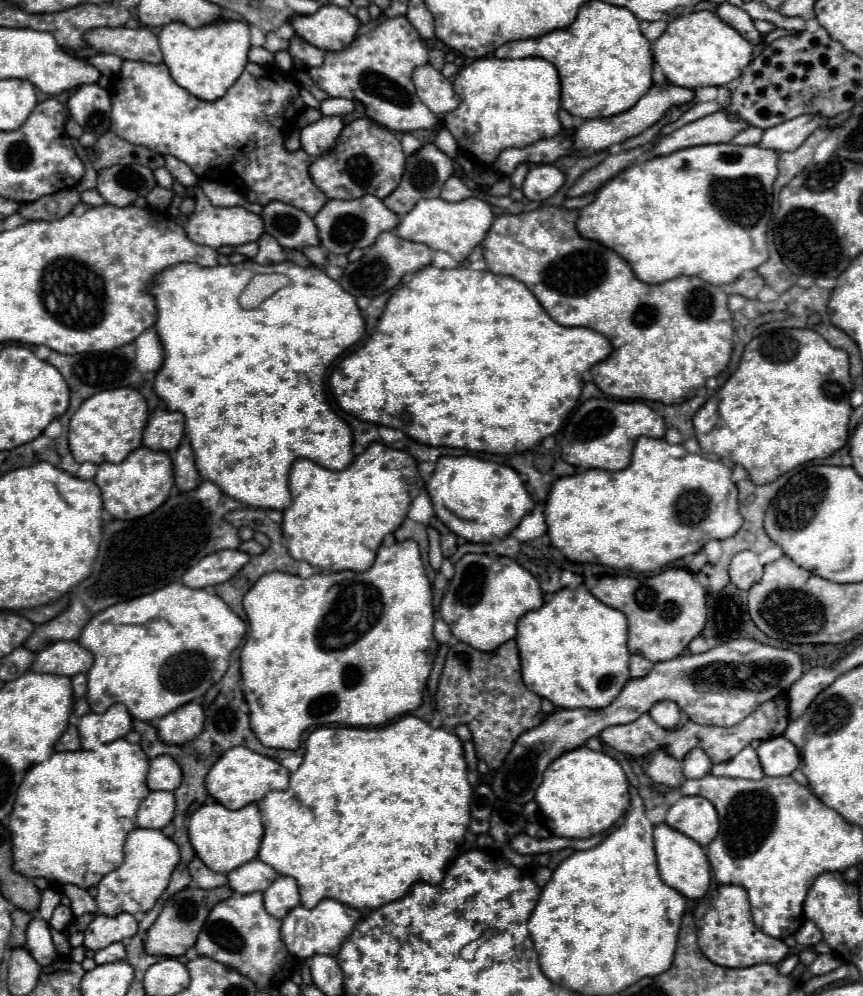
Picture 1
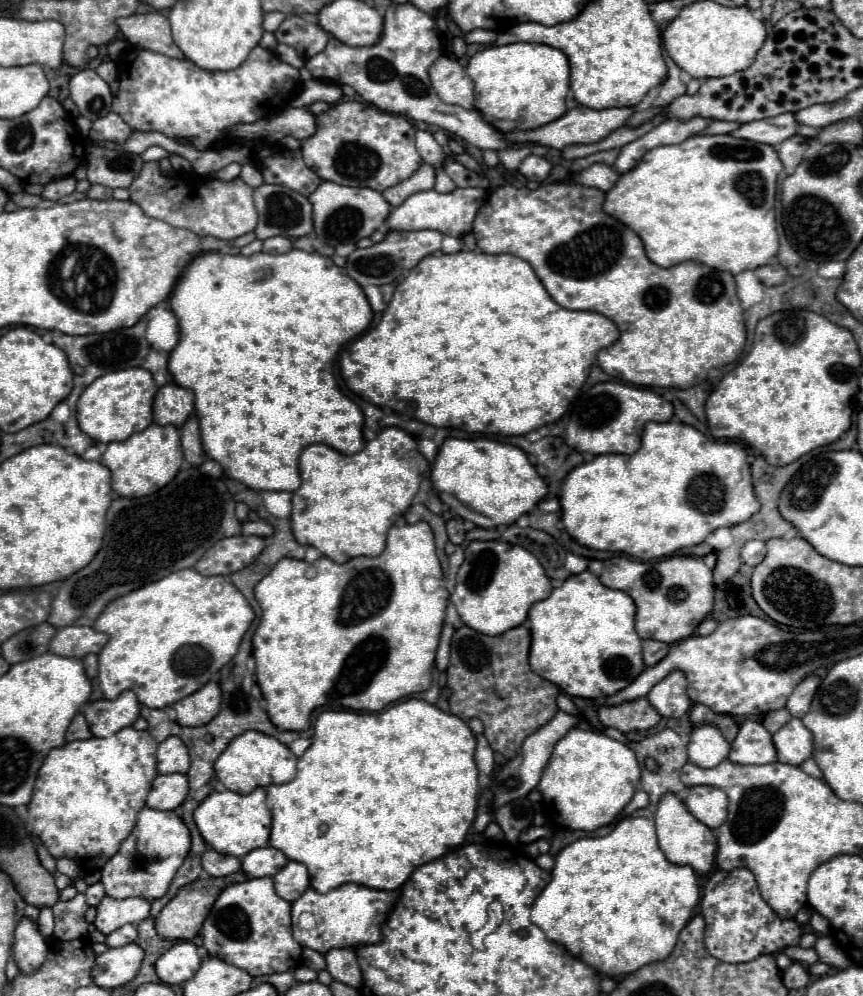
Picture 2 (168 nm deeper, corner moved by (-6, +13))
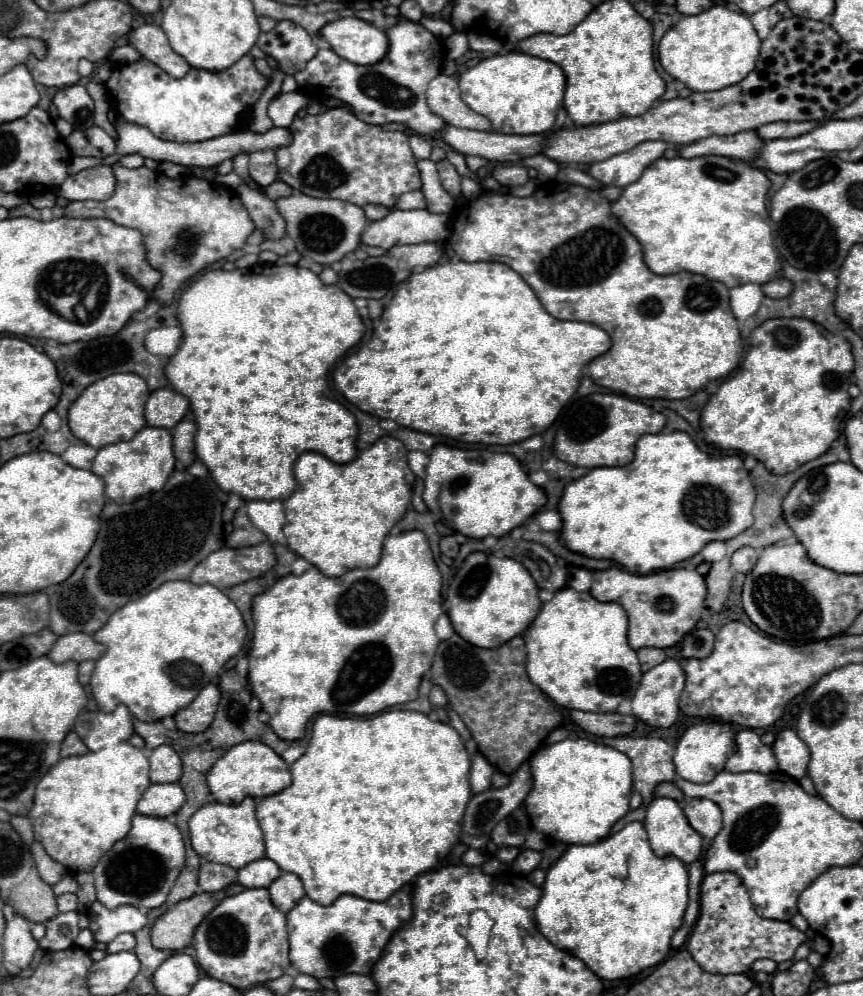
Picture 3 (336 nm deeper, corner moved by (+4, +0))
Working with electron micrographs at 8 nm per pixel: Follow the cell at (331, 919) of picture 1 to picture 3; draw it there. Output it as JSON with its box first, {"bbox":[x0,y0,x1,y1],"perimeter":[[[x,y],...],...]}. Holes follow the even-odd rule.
{"bbox":[288,886,412,978],"perimeter":[[[404,886],[386,902],[370,902],[358,896],[344,894],[330,906],[320,906],[310,898],[302,898],[288,914],[288,942],[290,942],[290,964],[294,970],[302,974],[310,974],[314,978],[336,978],[342,974],[368,974],[372,964],[380,958],[382,948],[390,940],[390,936],[398,930],[398,926],[412,916],[412,886]]]}

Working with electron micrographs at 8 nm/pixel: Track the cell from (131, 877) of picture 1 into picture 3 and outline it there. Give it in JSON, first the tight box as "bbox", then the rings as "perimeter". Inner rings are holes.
{"bbox":[92,814,184,910],"perimeter":[[[136,814],[132,818],[132,830],[128,836],[116,842],[92,870],[96,898],[110,910],[124,904],[136,908],[158,908],[166,900],[182,866],[184,842],[176,824],[166,818]]]}

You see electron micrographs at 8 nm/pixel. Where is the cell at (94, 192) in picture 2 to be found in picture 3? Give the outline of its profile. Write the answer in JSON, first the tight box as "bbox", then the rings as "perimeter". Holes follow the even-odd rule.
{"bbox":[64,164,254,304],"perimeter":[[[114,164],[112,168],[114,168],[114,176],[116,176],[116,192],[112,198],[108,198],[108,202],[106,200],[104,202],[92,202],[92,200],[70,202],[64,208],[64,214],[70,218],[110,218],[116,224],[140,230],[144,234],[148,262],[162,272],[162,280],[160,280],[158,288],[152,292],[152,298],[162,304],[168,304],[172,300],[174,292],[188,278],[192,278],[206,266],[210,266],[222,258],[228,258],[234,250],[244,248],[246,238],[254,232],[254,224],[252,224],[246,208],[238,200],[238,194],[226,186],[220,186],[216,182],[206,182],[196,176],[184,176],[184,178],[172,180],[172,178],[166,178],[164,174],[148,174],[146,166],[128,170],[128,168]]]}

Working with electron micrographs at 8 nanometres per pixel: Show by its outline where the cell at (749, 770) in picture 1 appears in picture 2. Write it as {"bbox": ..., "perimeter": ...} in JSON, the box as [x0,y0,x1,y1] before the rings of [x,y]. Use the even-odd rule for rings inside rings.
{"bbox":[728,719,776,765],"perimeter":[[[746,719],[738,729],[736,739],[732,741],[732,751],[728,759],[740,765],[774,763],[776,747],[772,743],[772,735],[760,721]]]}

